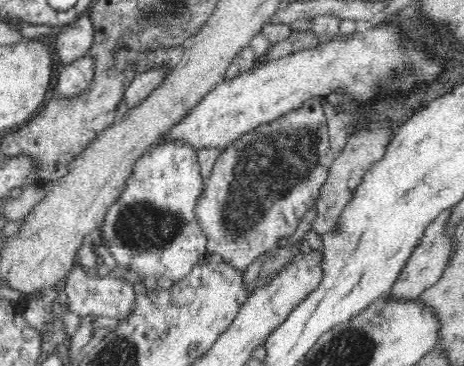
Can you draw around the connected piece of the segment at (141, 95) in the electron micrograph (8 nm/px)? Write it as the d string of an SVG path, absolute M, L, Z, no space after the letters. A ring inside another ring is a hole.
M157 67L149 69L145 73L139 73L133 77L132 82L123 92L121 108L126 109L137 107L139 103L145 101L149 94L163 81L166 73L171 71L171 67Z

